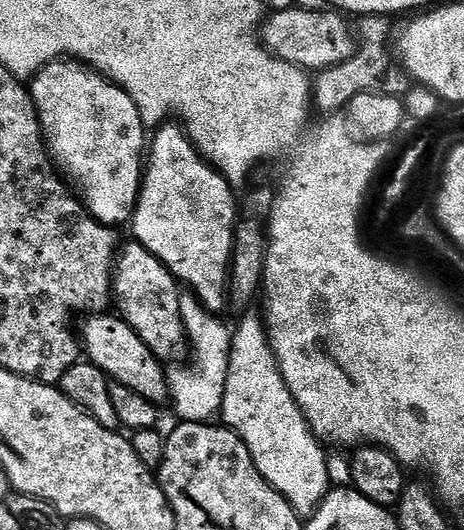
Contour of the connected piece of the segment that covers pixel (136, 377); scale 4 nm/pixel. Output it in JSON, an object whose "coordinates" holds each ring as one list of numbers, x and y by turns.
{"coordinates":[[98,313,86,321,86,328,83,331,81,328,80,331,85,358,109,375,113,382,128,385,128,389,140,393,140,397,148,397,148,401,159,405,165,404,164,401,167,402,170,393,167,372,152,353,152,349,148,349,148,345,140,341,138,334,114,313]]}

